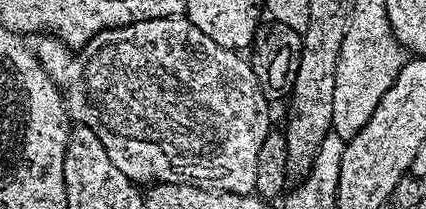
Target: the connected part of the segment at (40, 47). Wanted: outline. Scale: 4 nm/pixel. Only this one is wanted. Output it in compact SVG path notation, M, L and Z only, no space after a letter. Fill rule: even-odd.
M187 16L163 17L162 19L146 19L145 21L133 21L130 25L123 25L117 29L103 29L94 39L78 49L76 58L72 61L73 50L57 37L40 35L35 38L34 52L40 60L40 65L46 71L48 78L56 84L61 97L66 99L66 112L76 125L85 125L102 139L102 147L106 147L106 155L110 155L110 163L122 171L134 183L148 181L147 183L182 183L183 185L201 185L203 189L217 189L223 193L252 193L255 190L254 175L258 163L258 147L266 139L270 132L268 125L269 98L265 97L258 87L256 76L252 70L249 58L241 55L235 49L218 47L210 35L202 35L198 27L188 20Z

